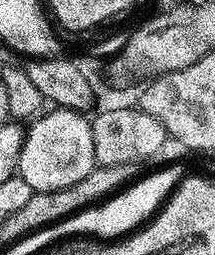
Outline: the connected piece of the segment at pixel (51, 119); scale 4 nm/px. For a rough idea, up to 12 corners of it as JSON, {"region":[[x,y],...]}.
{"region":[[50,108],[29,123],[17,177],[56,192],[96,165],[91,119]]}

